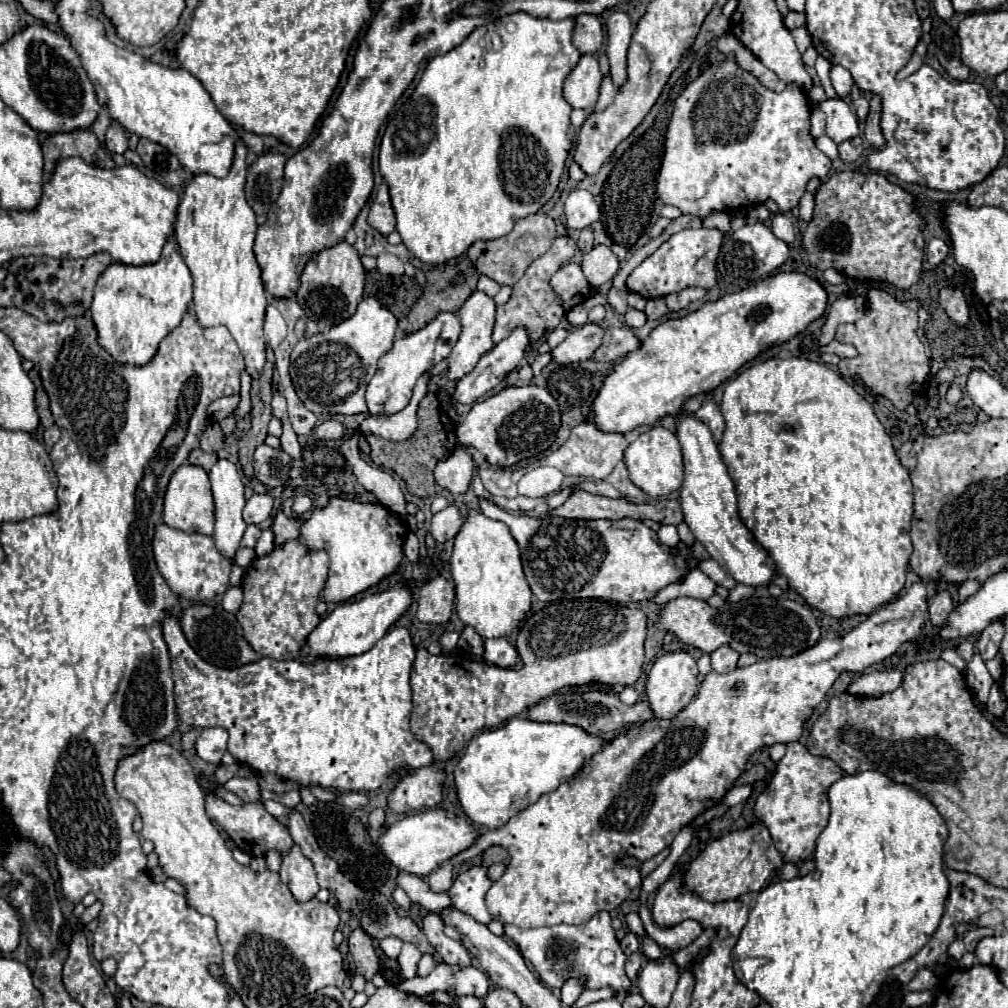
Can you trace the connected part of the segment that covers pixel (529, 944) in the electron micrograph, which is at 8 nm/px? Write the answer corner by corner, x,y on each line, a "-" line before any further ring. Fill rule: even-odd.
598,912
592,920
582,926
556,924
556,926
540,926
540,928
520,928
514,924
504,926
506,936
516,944
524,960
530,960
534,970
540,974
540,980
548,988
562,988
562,982
570,978
570,974
582,974
586,978
586,988
612,988
614,994
628,994
632,982
624,972
626,954
622,952
618,938
610,926
610,914

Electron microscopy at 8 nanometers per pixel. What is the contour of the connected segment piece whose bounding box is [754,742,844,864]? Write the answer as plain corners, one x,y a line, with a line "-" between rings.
790,742
786,756
778,762
768,788
758,796
754,814
768,828
774,846
786,862
800,864
816,850
816,838
826,828
830,808
826,790
840,780
844,772
836,762
824,756
812,756
800,742

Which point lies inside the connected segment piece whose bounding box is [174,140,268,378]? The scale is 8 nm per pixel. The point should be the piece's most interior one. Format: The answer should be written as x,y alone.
215,228

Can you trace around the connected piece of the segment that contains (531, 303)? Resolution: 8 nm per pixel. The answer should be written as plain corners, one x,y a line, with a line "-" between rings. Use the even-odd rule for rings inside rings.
562,236
562,238
556,238
552,248
540,256
538,260
534,260
528,270
524,272
524,276
520,278
520,282
514,284
512,288
512,296
510,300
504,304
504,306
498,306
496,310
496,324
494,324
494,340
500,342
504,340
516,326
526,326
528,328
528,334
530,334
530,340
536,340
540,338
546,330
554,330
562,320
564,320
564,310
558,302
558,296
552,292
550,288
550,276
566,262
572,260
574,252
576,252
576,242
570,238
570,236

